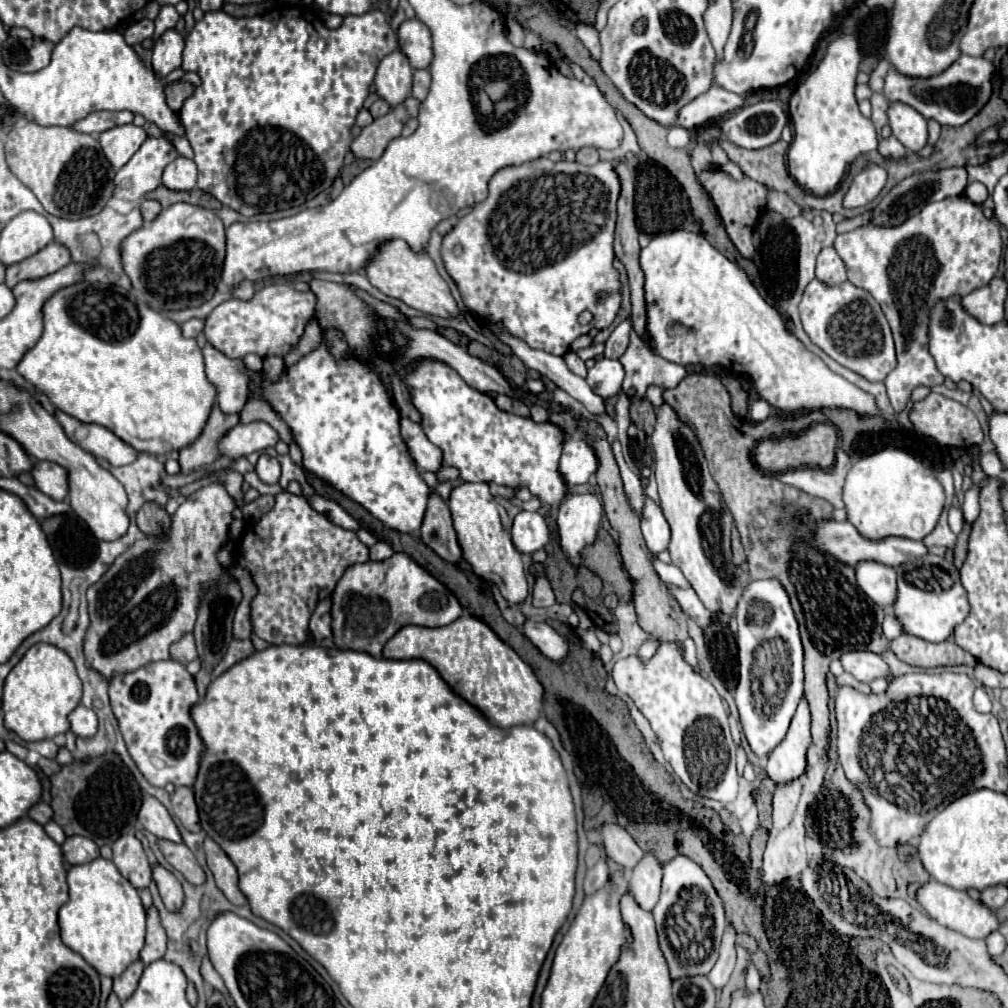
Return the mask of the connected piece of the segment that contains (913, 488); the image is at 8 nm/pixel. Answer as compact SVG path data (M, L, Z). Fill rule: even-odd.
M887 447L853 464L843 486L843 502L847 508L847 520L859 530L859 534L863 534L863 538L879 540L901 536L923 540L939 520L945 494L931 468L905 450Z

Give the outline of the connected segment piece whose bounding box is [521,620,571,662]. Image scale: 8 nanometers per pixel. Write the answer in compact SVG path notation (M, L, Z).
M527 620L521 630L547 658L551 658L555 662L563 660L571 648L571 640L557 634L549 624Z

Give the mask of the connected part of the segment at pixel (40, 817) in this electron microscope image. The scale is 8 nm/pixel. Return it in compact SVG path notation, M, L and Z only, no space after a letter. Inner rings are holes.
M39 802L39 804L35 804L31 810L29 810L29 816L37 822L37 824L47 824L49 820L53 820L53 810L51 810L51 806L49 804L45 804L45 802Z

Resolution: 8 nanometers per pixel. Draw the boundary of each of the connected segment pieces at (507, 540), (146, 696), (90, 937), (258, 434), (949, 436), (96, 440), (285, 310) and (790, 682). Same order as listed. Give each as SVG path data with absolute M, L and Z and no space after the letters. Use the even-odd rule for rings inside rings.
M463 482L451 490L449 510L453 514L453 526L463 550L463 558L473 566L475 574L495 582L501 594L511 602L519 604L527 598L527 580L521 562L521 554L511 542L511 520L507 510L491 496L487 482Z
M171 660L151 662L135 670L133 674L113 676L109 682L109 698L111 698L111 708L119 720L121 734L127 742L129 754L135 760L141 774L153 786L165 786L167 782L175 786L193 786L199 772L199 762L203 756L203 740L199 738L197 726L191 718L191 706L199 702L199 696L197 696L193 676L185 670L185 666L181 662L171 662Z
M95 858L89 864L71 866L67 872L69 900L59 910L63 942L81 954L99 974L115 978L139 958L145 944L145 908L139 892L119 874L115 864Z
M257 420L249 424L237 424L229 432L225 432L217 442L217 450L221 456L237 460L253 452L263 452L265 448L275 446L277 440L279 434L267 422Z
M931 392L925 400L915 402L913 410L909 412L909 418L917 432L933 438L941 446L971 448L971 446L977 446L983 442L983 430L975 418L975 414L967 406L963 406L951 398L945 398L941 394L935 394L935 392Z
M57 412L57 420L75 444L79 444L89 454L107 460L111 466L125 466L137 460L139 452L133 446L127 446L127 442L117 438L105 426L83 424L65 412Z
M267 284L259 288L251 300L227 300L219 304L205 320L203 332L211 346L233 360L241 360L247 354L283 358L301 340L311 320L315 320L315 294L311 290L299 292L285 284Z
M775 578L749 582L743 598L739 598L737 624L739 688L735 690L735 704L751 750L763 756L785 738L803 696L803 644L791 600Z

